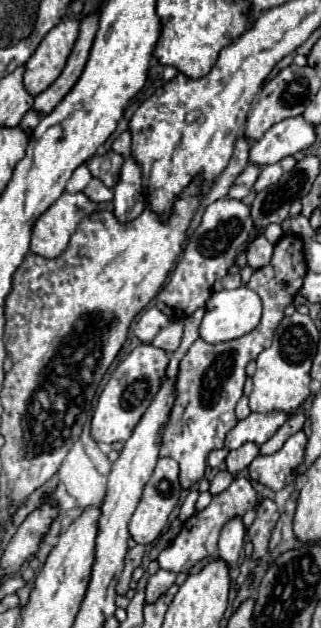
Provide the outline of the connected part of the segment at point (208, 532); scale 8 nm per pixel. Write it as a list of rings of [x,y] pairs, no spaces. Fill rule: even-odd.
[[[234,478],[234,482],[228,486],[228,490],[224,490],[222,494],[214,496],[210,506],[202,512],[196,512],[192,518],[188,518],[180,530],[180,534],[174,538],[174,542],[164,548],[158,556],[158,564],[162,570],[170,570],[170,572],[188,572],[198,560],[206,558],[206,556],[214,556],[216,554],[216,546],[218,546],[218,536],[222,526],[226,524],[226,520],[230,520],[232,516],[244,516],[246,510],[254,508],[258,504],[256,492],[250,484],[248,478]]]

